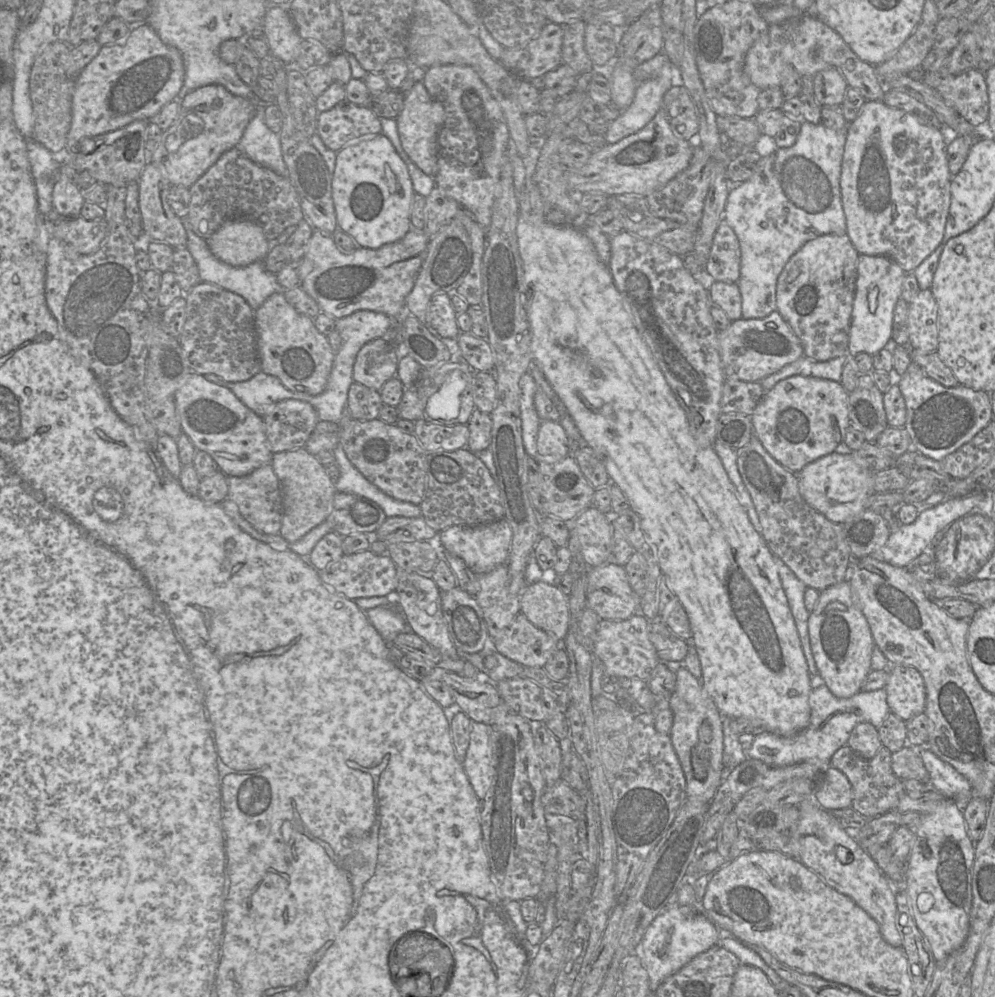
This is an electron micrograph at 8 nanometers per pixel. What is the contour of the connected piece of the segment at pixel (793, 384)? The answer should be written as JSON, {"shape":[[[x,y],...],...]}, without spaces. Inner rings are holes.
{"shape":[[[790,376],[765,392],[751,415],[753,433],[777,462],[798,474],[808,463],[843,447],[844,434],[850,425],[848,395],[837,381]]]}

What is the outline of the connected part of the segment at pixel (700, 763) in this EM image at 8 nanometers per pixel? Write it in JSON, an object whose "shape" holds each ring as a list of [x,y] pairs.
{"shape":[[[684,666],[676,667],[676,686],[669,698],[673,713],[670,738],[686,778],[687,798],[711,802],[725,776],[723,716],[702,686]]]}

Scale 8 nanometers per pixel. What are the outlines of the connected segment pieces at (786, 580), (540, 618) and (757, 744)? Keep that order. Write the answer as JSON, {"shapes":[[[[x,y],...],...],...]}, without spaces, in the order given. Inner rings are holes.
{"shapes":[[[[775,556],[774,562],[796,624],[802,650],[808,664],[808,671],[811,677],[818,676],[819,674],[814,662],[808,633],[810,612],[807,611],[804,604],[804,594],[807,586],[796,577],[792,570],[779,557]]],[[[553,583],[526,584],[520,595],[520,610],[535,626],[562,641],[569,628],[569,601]]],[[[824,684],[812,688],[809,696],[810,722],[803,730],[789,736],[763,730],[755,735],[751,748],[746,751],[748,758],[758,759],[774,766],[787,766],[806,760],[830,764],[833,754],[848,742],[853,728],[861,723],[871,723],[877,729],[890,714],[887,693],[884,688],[874,691],[859,691],[849,698],[837,698]]]]}

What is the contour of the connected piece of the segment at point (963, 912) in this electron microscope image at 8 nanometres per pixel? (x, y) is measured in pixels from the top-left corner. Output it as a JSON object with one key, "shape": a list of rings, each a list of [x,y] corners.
{"shape":[[[945,799],[932,812],[921,814],[903,888],[917,927],[926,937],[934,959],[941,961],[964,943],[969,932],[975,850],[967,834],[962,808],[954,800]]]}

